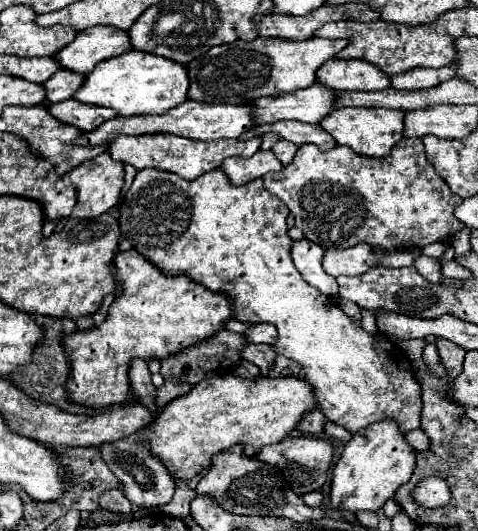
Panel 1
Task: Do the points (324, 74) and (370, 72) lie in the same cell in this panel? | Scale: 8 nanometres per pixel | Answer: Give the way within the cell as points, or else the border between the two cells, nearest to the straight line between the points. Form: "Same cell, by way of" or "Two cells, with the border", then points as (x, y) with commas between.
Same cell, by way of (342, 82), (356, 68)

